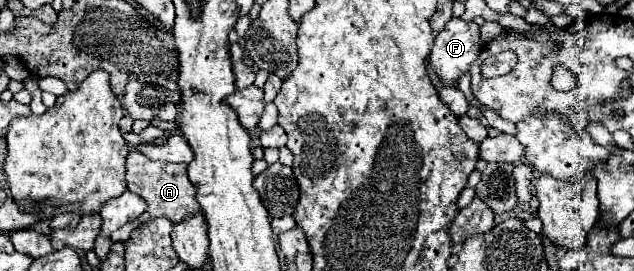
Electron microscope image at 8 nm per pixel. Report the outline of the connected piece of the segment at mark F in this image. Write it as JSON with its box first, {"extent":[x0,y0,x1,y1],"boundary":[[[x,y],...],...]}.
{"extent":[429,17,479,87],"boundary":[[[451,17],[435,37],[429,63],[447,85],[457,87],[457,79],[469,71],[469,65],[477,59],[479,51],[479,27],[473,21]]]}

